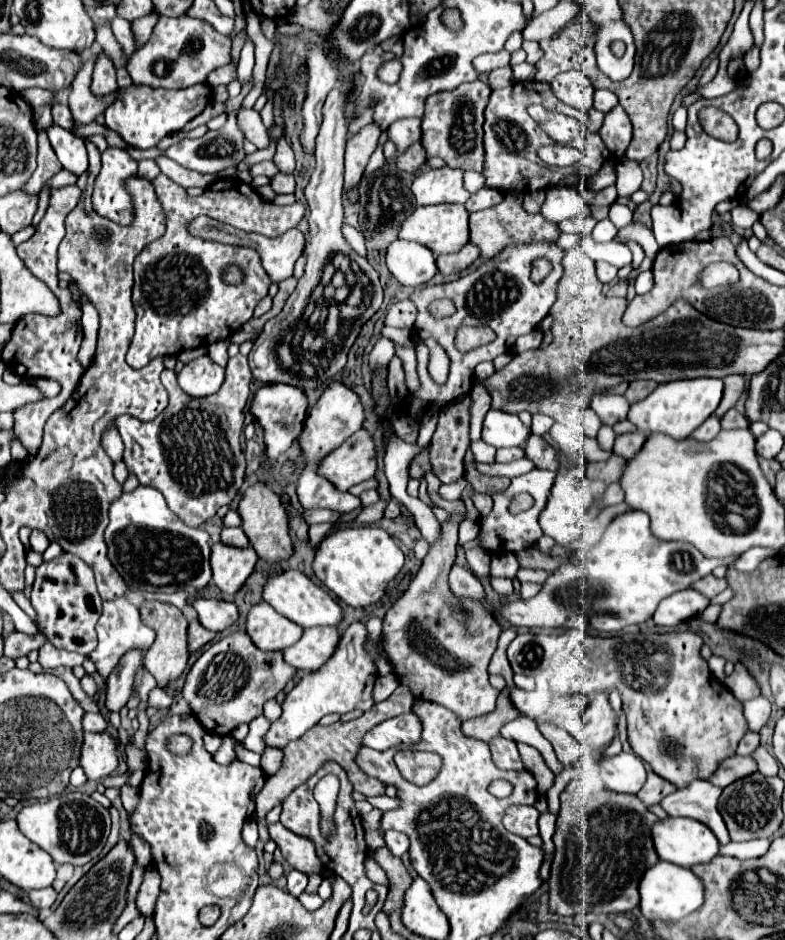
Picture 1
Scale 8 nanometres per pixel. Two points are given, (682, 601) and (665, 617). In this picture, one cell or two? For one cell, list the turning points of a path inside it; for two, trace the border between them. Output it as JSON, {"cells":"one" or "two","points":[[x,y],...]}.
{"cells":"one","points":[[669,605]]}

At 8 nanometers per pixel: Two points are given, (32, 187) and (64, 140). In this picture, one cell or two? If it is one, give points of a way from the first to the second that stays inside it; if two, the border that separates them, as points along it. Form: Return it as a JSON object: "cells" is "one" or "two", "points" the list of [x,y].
{"cells":"two","points":[[46,130],[48,139],[52,144],[52,149],[55,151],[55,156],[58,157],[58,161],[63,165],[63,170]]}

